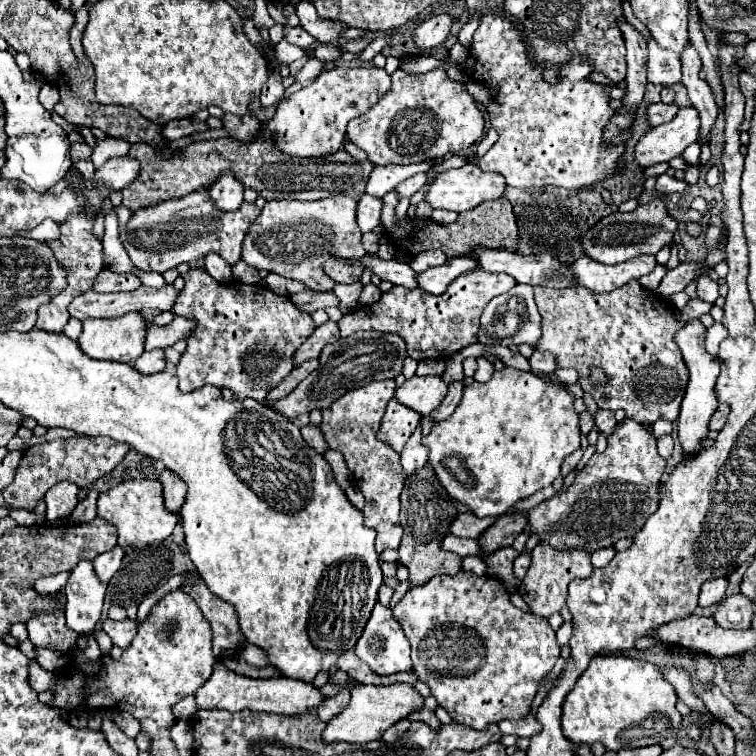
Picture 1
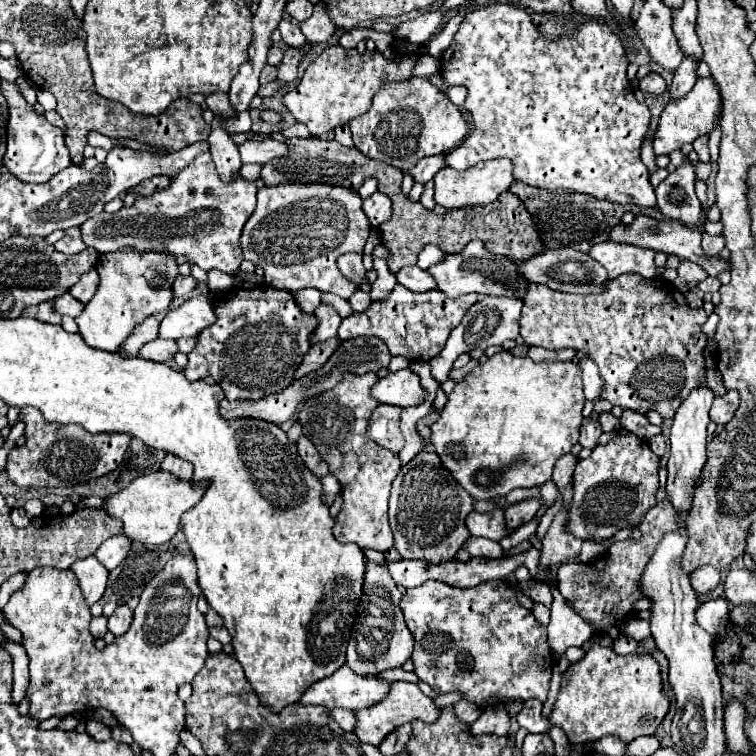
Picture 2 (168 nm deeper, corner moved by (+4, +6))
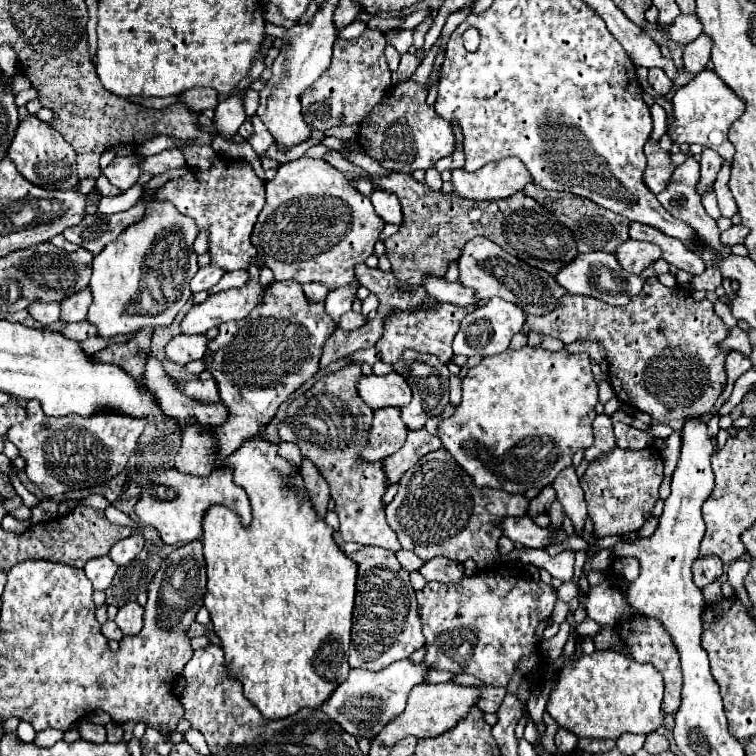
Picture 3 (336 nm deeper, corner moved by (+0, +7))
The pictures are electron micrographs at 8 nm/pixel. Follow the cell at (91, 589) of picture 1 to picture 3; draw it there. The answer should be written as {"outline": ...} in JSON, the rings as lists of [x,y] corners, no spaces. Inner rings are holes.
{"outline":[[[101,556],[101,558],[91,558],[83,570],[95,590],[105,590],[117,572],[117,566],[111,562],[109,556]]]}

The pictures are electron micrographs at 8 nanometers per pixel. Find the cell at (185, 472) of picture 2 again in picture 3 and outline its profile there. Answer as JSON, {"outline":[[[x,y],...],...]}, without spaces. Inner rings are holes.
{"outline":[[[297,282],[269,284],[261,306],[257,306],[249,318],[221,324],[219,334],[209,342],[209,352],[203,362],[207,372],[217,380],[221,402],[229,410],[229,420],[221,430],[215,430],[217,438],[209,438],[197,428],[187,428],[181,436],[175,468],[183,474],[207,477],[217,467],[217,462],[205,458],[213,448],[213,442],[219,448],[219,456],[225,458],[237,450],[243,440],[257,436],[275,416],[277,408],[317,374],[321,348],[333,332],[335,324],[323,304],[309,302]]]}

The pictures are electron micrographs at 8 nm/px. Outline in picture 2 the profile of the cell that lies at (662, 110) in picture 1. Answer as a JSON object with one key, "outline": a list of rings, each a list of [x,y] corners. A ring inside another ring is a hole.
{"outline":[[[685,57],[681,61],[681,65],[677,67],[677,71],[673,75],[671,99],[679,99],[693,89],[695,81],[697,81],[697,65],[699,65],[699,61],[695,57]]]}

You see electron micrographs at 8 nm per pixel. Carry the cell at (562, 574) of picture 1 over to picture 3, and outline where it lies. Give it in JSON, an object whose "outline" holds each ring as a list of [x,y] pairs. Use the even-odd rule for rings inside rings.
{"outline":[[[575,466],[561,470],[561,474],[553,482],[553,488],[557,492],[557,500],[565,510],[565,516],[573,524],[573,534],[581,536],[587,518],[587,504],[583,498],[583,488],[579,484],[579,478],[575,474]]]}

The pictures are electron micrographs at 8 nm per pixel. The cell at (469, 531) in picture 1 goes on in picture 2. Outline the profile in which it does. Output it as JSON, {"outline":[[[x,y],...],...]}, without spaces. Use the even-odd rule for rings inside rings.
{"outline":[[[493,509],[489,513],[477,513],[477,511],[469,513],[467,515],[467,529],[475,537],[487,537],[493,541],[501,541],[503,537],[513,533],[513,529],[509,529],[505,525],[503,509]]]}

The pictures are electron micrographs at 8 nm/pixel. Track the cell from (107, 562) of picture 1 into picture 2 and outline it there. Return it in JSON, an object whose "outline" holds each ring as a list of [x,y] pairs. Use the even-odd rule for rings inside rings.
{"outline":[[[115,535],[115,537],[109,537],[95,553],[95,557],[111,571],[115,569],[129,553],[131,549],[131,541],[125,537],[125,535]]]}

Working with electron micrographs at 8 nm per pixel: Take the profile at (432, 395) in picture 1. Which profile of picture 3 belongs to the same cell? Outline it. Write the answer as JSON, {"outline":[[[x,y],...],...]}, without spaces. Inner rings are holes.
{"outline":[[[397,372],[385,376],[375,376],[375,374],[363,376],[357,384],[357,392],[363,398],[363,402],[373,410],[385,406],[403,408],[405,404],[411,402],[411,388],[407,380]]]}

